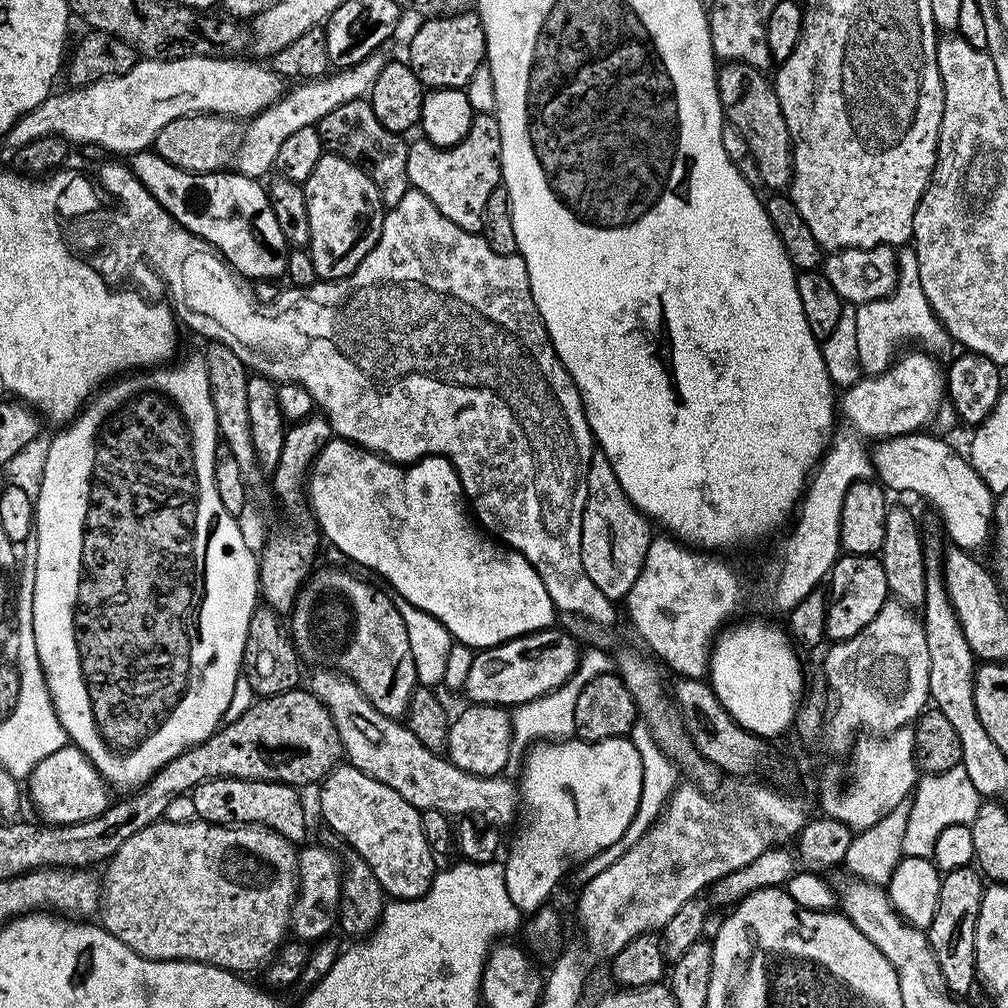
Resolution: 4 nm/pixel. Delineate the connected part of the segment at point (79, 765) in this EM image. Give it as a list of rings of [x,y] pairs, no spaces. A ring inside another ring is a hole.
[[[75,746],[54,750],[54,754],[42,758],[27,777],[26,792],[27,795],[28,792],[32,795],[33,806],[40,811],[40,816],[44,819],[41,821],[52,826],[86,822],[100,816],[110,807],[109,785],[104,783],[100,771],[88,761],[84,751]]]

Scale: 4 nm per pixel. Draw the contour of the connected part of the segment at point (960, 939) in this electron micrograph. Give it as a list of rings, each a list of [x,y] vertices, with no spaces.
[[[975,867],[956,868],[943,873],[938,890],[938,910],[934,910],[934,922],[927,928],[928,941],[934,950],[934,958],[953,993],[968,992],[976,974],[976,923],[984,901],[985,881]]]

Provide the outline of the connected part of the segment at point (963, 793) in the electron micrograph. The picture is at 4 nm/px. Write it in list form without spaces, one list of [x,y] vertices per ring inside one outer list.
[[[963,764],[948,771],[921,775],[909,803],[906,835],[903,838],[904,856],[933,857],[937,838],[943,830],[958,824],[970,826],[981,803],[981,794],[974,789]]]

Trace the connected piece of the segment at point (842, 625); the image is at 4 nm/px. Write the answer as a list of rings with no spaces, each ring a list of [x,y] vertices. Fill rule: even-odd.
[[[847,554],[841,555],[836,563],[832,565],[830,573],[830,581],[832,585],[826,588],[827,605],[825,630],[829,641],[849,640],[854,638],[854,634],[861,632],[866,626],[870,626],[870,622],[874,622],[874,618],[878,614],[878,610],[882,610],[882,606],[888,603],[890,593],[888,591],[888,583],[886,582],[886,570],[882,570],[882,562],[879,555],[873,554]]]

